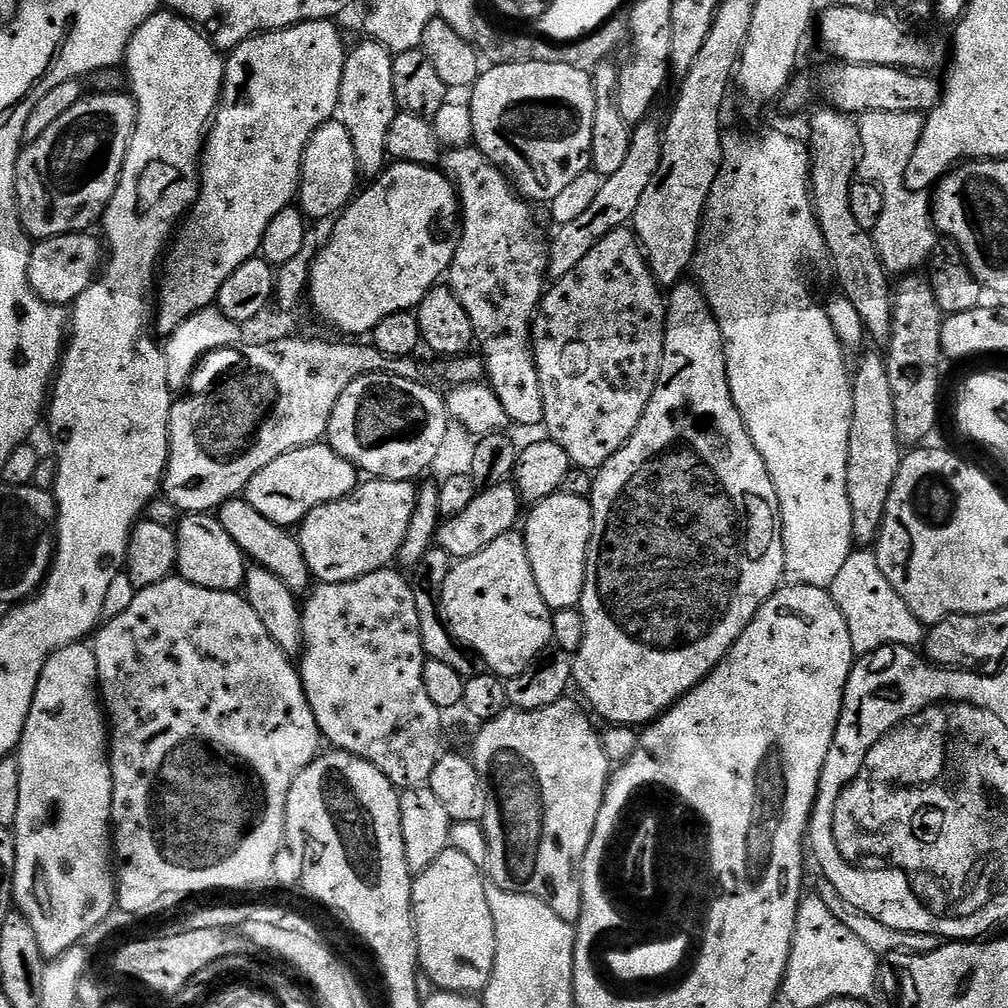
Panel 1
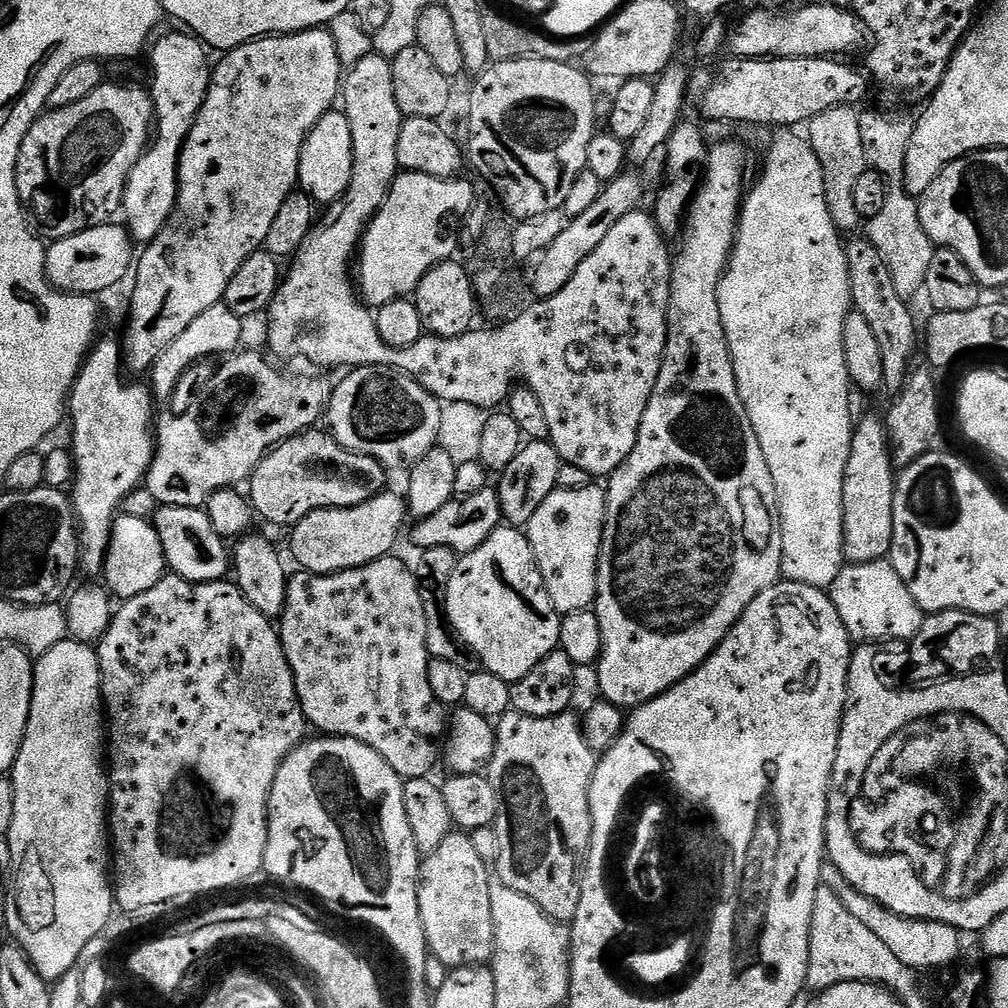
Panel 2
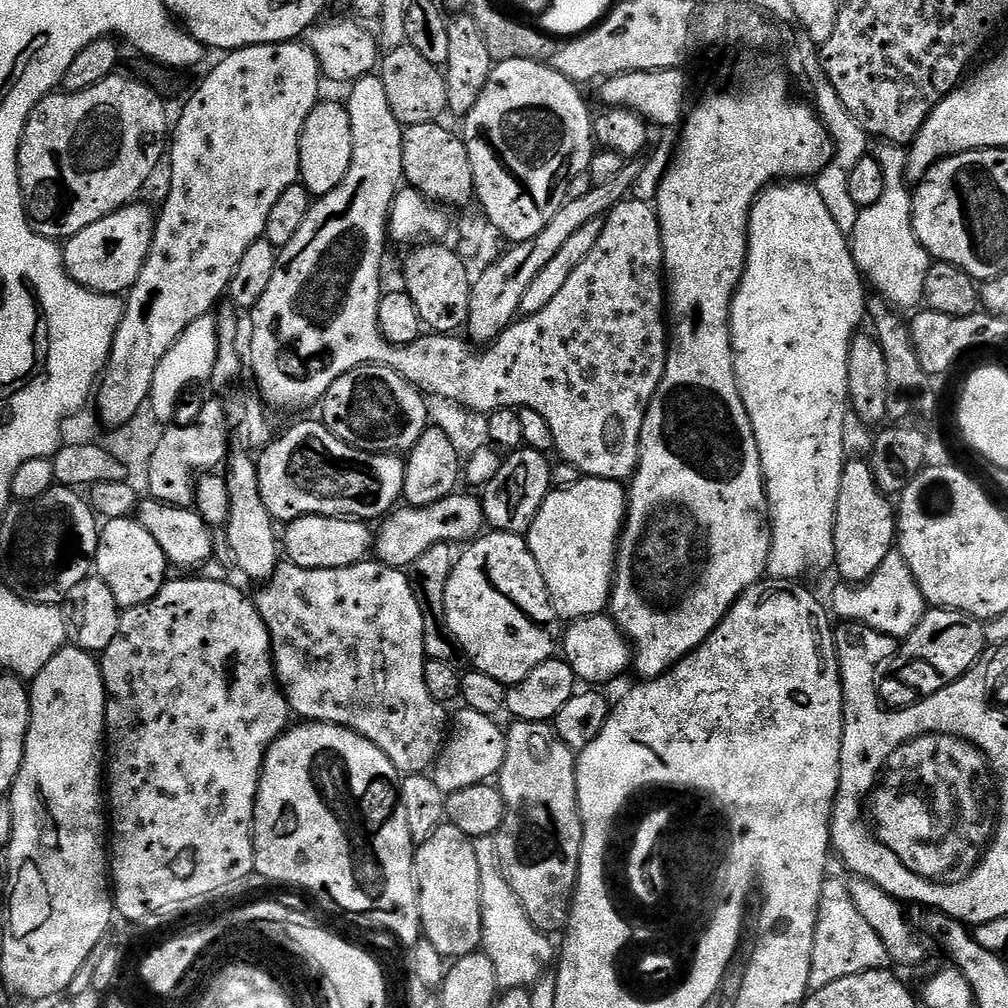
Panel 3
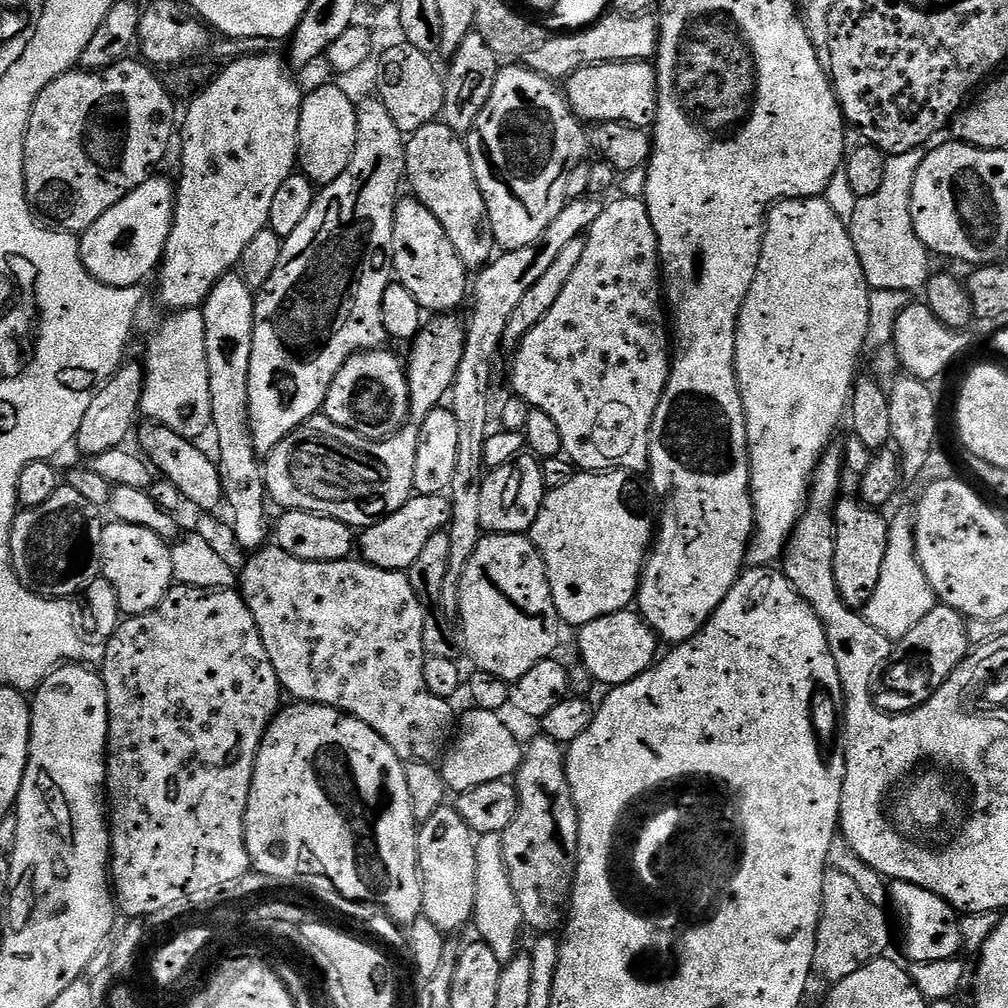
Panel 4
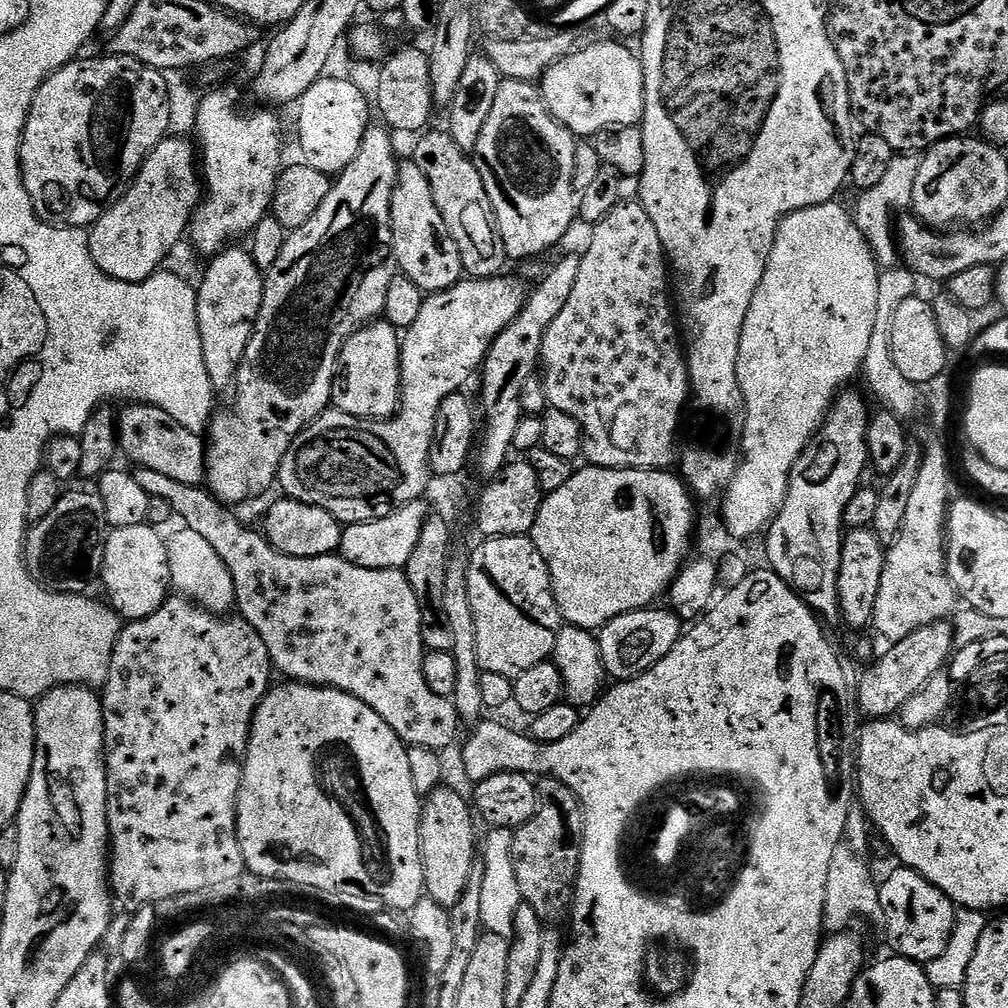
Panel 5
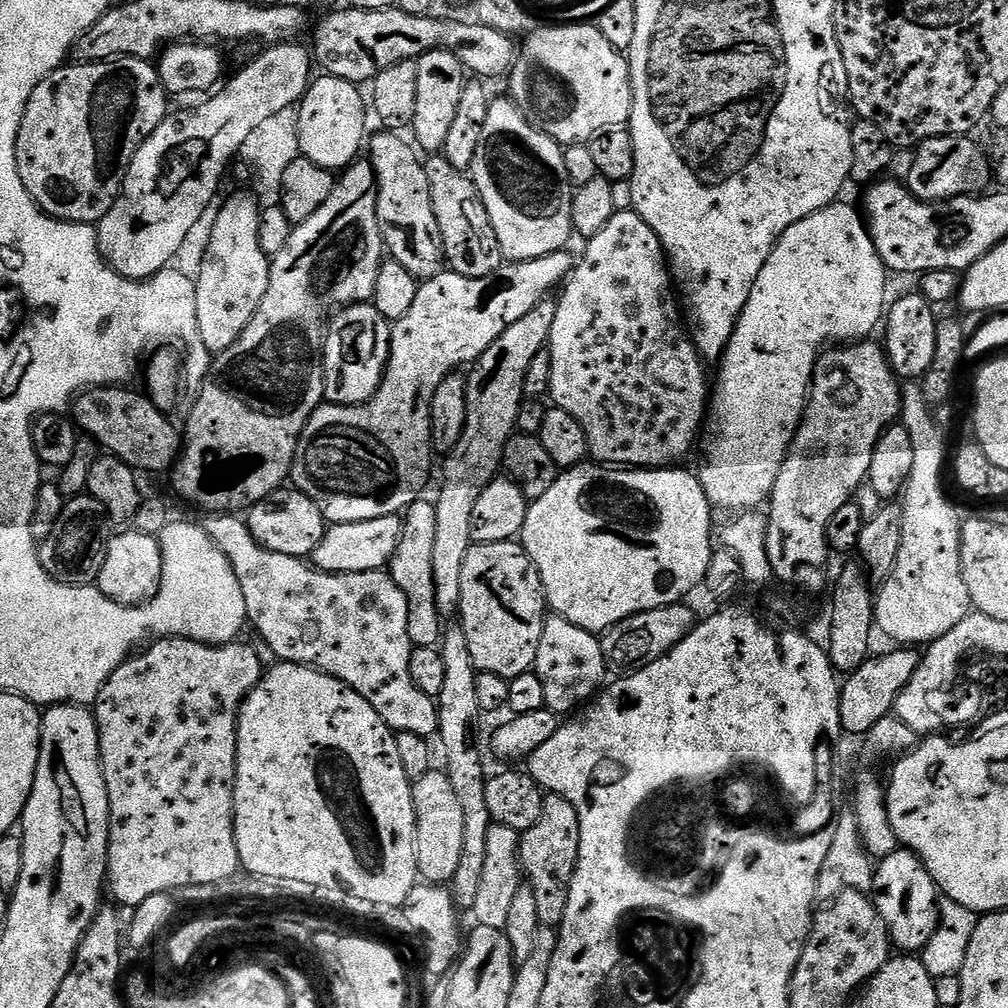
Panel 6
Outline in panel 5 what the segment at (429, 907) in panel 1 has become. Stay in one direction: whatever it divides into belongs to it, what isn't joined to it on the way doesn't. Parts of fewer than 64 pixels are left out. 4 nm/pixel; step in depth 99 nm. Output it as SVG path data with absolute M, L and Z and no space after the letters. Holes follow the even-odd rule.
M441 786L423 801L420 810L420 857L424 867L424 891L427 899L450 909L461 898L470 876L471 866L478 862L478 836L472 825L474 812L469 801L452 788Z

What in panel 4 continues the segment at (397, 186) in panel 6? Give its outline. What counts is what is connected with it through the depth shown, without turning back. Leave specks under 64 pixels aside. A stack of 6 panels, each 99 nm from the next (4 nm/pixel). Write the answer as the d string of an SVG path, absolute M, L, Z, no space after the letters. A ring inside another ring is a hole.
M415 198L401 199L396 205L394 218L394 258L392 267L395 279L420 303L421 309L428 314L448 314L464 300L464 295L470 292L470 272L464 267L458 250L454 250L454 242L446 238L446 230L442 230L442 222L434 218L434 214L422 201Z

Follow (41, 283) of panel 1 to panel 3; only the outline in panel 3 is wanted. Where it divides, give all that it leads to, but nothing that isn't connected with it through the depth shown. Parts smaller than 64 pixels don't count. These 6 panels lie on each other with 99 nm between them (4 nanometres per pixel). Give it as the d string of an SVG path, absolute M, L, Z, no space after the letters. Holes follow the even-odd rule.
M133 202L127 208L119 208L106 218L86 226L74 234L63 245L64 269L68 276L74 278L92 292L102 292L106 296L119 297L134 286L138 274L148 257L152 245L154 212L141 202Z

